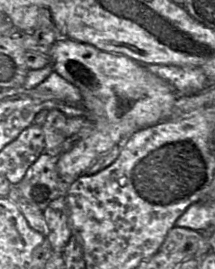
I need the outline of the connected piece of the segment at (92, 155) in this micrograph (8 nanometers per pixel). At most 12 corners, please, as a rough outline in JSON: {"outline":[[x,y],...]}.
{"outline":[[58,38],[54,72],[93,124],[57,171],[70,185],[179,97],[144,64]]}

